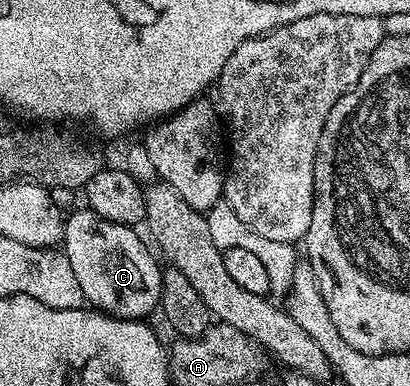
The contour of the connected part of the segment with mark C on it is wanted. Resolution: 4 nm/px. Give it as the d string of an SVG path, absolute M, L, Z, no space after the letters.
M83 210L84 212L76 212L72 217L67 217L64 220L64 239L62 241L62 251L67 256L70 262L70 267L74 269L74 278L78 278L78 286L82 286L82 294L85 301L93 309L99 310L110 316L117 316L120 320L144 320L152 311L157 311L160 302L160 293L162 290L162 268L161 265L156 265L156 260L150 253L144 249L144 244L135 236L133 229L127 224L111 224L106 222L101 216L94 215L90 210Z

